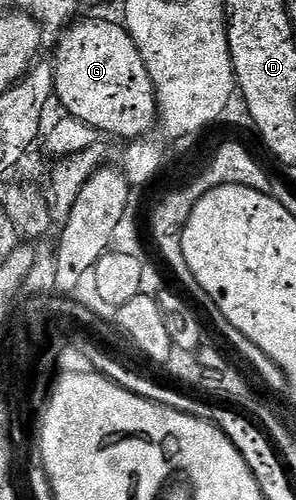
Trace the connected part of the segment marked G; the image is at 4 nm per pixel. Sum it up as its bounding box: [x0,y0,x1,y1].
[53,20,156,139]

